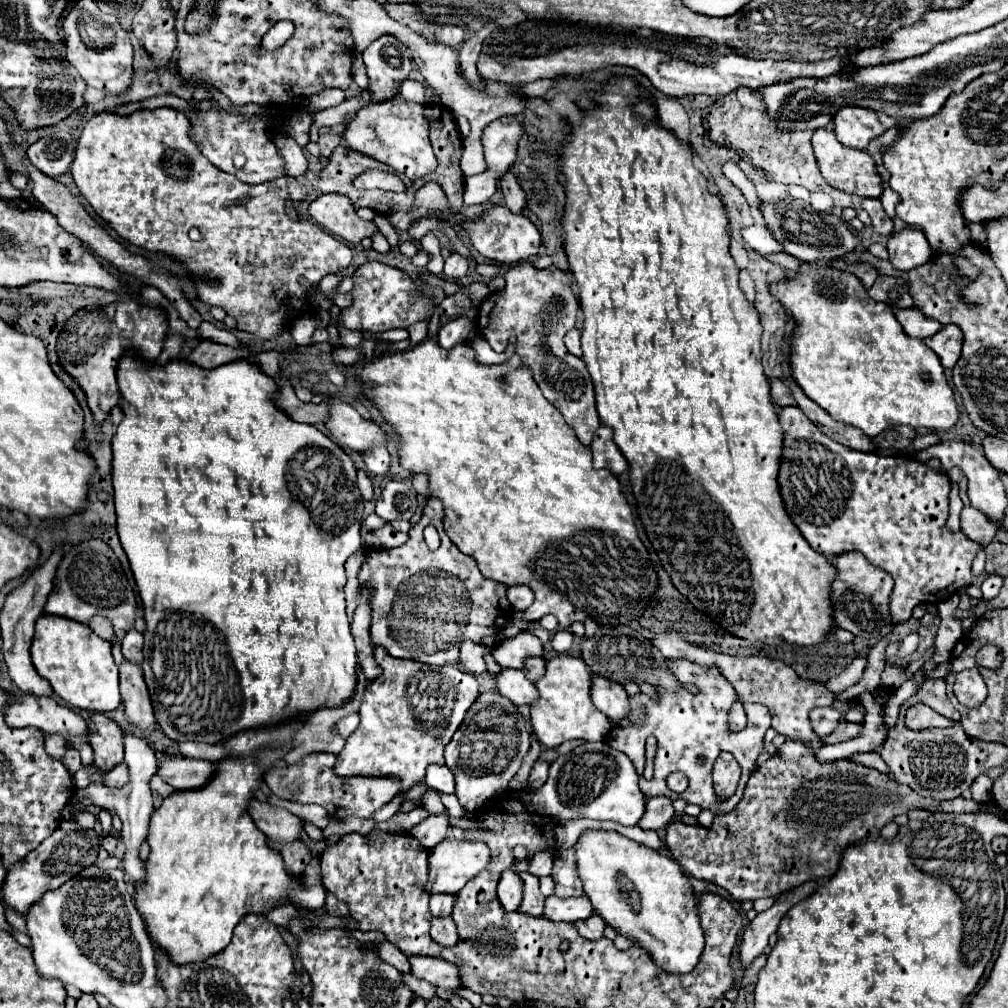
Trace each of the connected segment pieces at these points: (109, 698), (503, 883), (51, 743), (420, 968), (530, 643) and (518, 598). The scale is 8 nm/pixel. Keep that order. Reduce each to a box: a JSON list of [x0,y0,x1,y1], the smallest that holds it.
[[30,614,120,712],[498,870,524,910],[46,736,64,760],[408,956,460,990],[494,632,544,670],[508,586,534,610]]

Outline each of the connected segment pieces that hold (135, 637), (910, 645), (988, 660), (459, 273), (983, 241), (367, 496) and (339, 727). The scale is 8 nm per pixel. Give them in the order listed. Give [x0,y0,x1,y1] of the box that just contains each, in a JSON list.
[[122,630,144,666],[898,632,918,658],[978,646,1000,666],[444,252,470,280],[969,223,987,246],[358,470,374,500],[334,713,360,738]]

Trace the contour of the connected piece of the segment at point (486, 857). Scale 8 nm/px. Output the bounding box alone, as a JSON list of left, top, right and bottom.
[428,838,490,892]

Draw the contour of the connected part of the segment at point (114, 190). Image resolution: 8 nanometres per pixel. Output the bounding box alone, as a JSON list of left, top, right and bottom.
[72,108,352,338]

